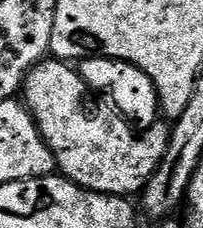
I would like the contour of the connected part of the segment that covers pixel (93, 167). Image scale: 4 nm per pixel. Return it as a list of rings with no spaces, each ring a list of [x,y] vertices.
[[[55,57],[45,58],[37,63],[25,77],[22,88],[22,102],[52,151],[59,174],[79,187],[84,187],[87,191],[97,191],[100,195],[135,196],[143,191],[148,178],[158,169],[172,132],[169,124],[164,121],[157,121],[144,130],[137,130],[115,110],[107,111],[100,104],[100,99],[101,96],[88,87],[75,66]]]

